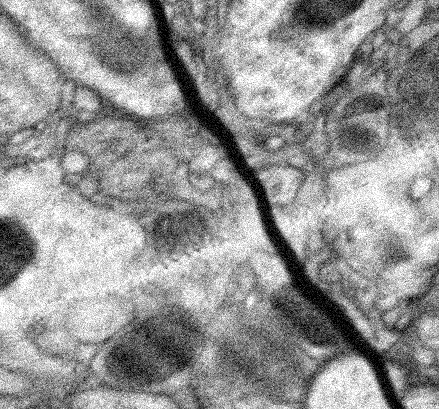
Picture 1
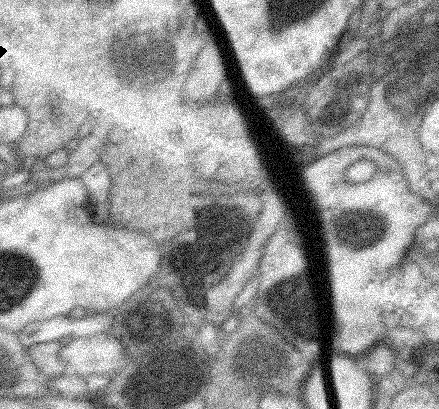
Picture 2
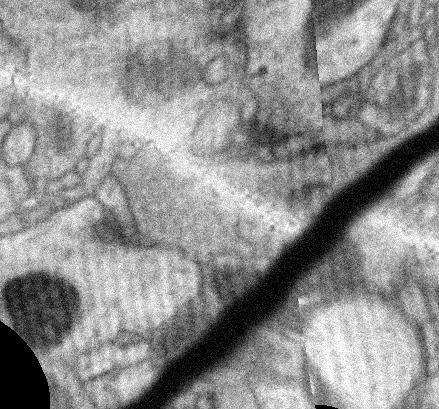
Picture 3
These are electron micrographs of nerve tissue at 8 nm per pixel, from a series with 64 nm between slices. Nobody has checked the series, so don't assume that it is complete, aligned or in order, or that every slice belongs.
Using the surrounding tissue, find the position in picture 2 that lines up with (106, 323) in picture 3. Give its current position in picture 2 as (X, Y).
(60, 297)

